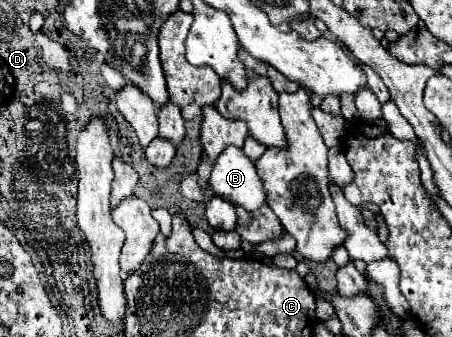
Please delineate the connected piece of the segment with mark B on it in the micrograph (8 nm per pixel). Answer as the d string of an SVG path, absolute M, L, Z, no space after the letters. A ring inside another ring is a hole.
M227 147L225 153L217 157L209 185L215 195L247 211L257 211L267 203L257 167L239 147Z

